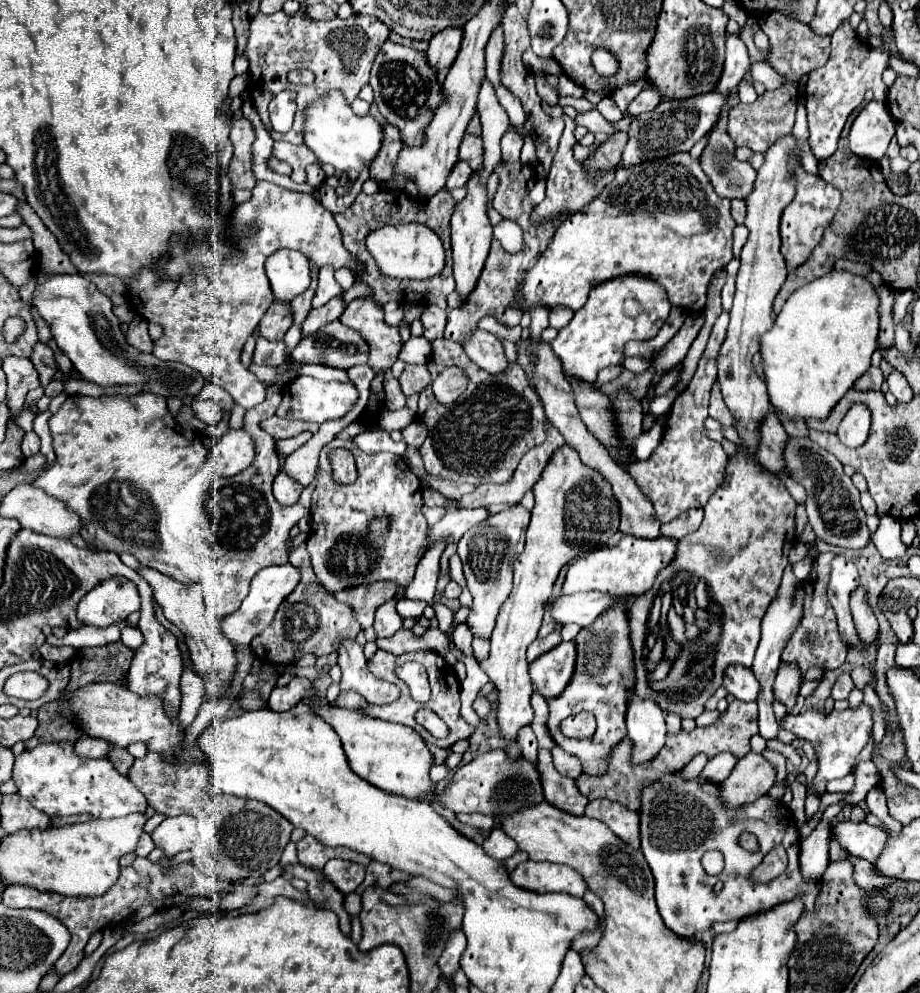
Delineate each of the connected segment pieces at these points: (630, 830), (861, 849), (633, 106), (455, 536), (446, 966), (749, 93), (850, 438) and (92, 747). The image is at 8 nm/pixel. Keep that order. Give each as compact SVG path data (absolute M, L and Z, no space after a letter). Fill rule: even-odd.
M596 799L588 803L586 817L600 819L624 843L628 843L634 849L640 849L640 831L638 831L640 819L636 811L628 811L622 803L612 803L608 799Z
M834 823L832 833L834 839L838 839L850 855L862 857L870 863L880 857L880 851L884 851L884 843L888 841L888 833L884 831L884 827L872 827L868 823Z
M642 91L642 93L630 103L628 113L630 113L630 115L640 115L640 113L644 113L644 111L652 111L660 101L662 101L662 97L660 97L658 91Z
M474 507L474 509L460 509L456 513L446 513L446 517L436 523L432 529L430 529L430 539L432 541L440 541L440 539L446 539L448 543L450 541L460 541L462 535L474 527L476 523L482 523L484 519L488 519L492 513L484 507Z
M458 929L458 931L454 931L450 935L450 939L446 943L446 949L444 949L442 957L438 959L438 965L440 965L442 975L450 977L450 975L454 975L456 969L460 969L460 963L458 961L462 957L464 949L466 949L466 937L464 937L462 929Z
M742 81L740 85L738 85L738 97L740 97L740 101L742 103L752 103L752 101L756 101L756 91L754 91L754 87L752 87L752 81Z
M856 403L848 409L844 419L838 425L838 437L846 447L860 447L870 429L870 411L864 403Z
M88 737L88 739L82 739L82 741L76 741L76 743L74 743L76 755L80 755L80 757L90 757L90 759L106 757L106 753L108 753L110 747L112 747L110 741L106 741L106 739L96 739L96 737Z

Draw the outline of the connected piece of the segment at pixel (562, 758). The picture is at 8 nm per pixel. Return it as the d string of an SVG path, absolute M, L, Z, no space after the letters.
M554 747L554 749L552 749L552 759L554 759L554 767L556 767L562 775L566 775L566 777L576 779L576 777L582 773L580 761L578 761L574 755L568 755L566 751L560 751L560 747Z

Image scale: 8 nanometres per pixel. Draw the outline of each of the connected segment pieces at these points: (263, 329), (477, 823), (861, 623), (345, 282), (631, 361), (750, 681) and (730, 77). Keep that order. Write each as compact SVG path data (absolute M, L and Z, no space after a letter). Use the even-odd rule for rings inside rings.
M272 303L260 321L260 335L268 341L282 341L290 325L292 325L290 305L288 303Z
M458 813L458 819L464 823L470 823L472 827L478 827L482 831L492 831L494 829L494 821L488 815L466 815L466 813Z
M862 585L856 587L856 591L852 593L852 615L854 615L854 623L856 629L860 633L860 639L864 639L864 645L874 643L876 635L878 635L878 621L876 615L868 603L868 593L864 591Z
M338 269L338 271L336 271L336 281L340 283L340 287L342 287L344 291L348 291L348 289L352 287L352 283L354 283L354 273L348 271L348 269Z
M628 357L628 359L624 359L622 365L624 365L628 371L632 371L632 373L642 373L642 371L648 369L650 361L644 361L644 359L640 359L640 357Z
M732 665L728 667L728 671L724 671L724 679L722 679L722 687L734 695L736 699L742 701L752 701L758 697L758 681L752 675L752 669L746 669L744 665Z
M726 37L726 61L724 71L720 75L720 83L716 83L716 91L720 95L729 95L732 89L742 81L742 77L750 71L748 49L740 37Z

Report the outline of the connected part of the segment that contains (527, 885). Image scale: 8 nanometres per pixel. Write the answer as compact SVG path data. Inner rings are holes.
M536 861L520 863L510 873L510 879L514 881L514 885L538 893L564 891L582 897L586 891L584 877L578 871L574 871L568 865L556 865L556 863L536 863Z

